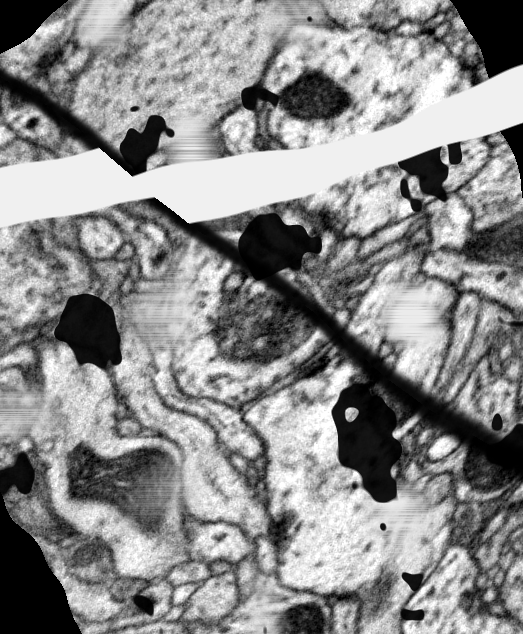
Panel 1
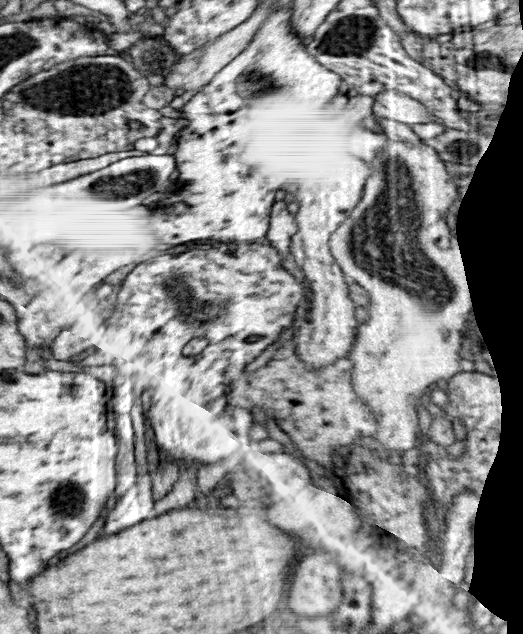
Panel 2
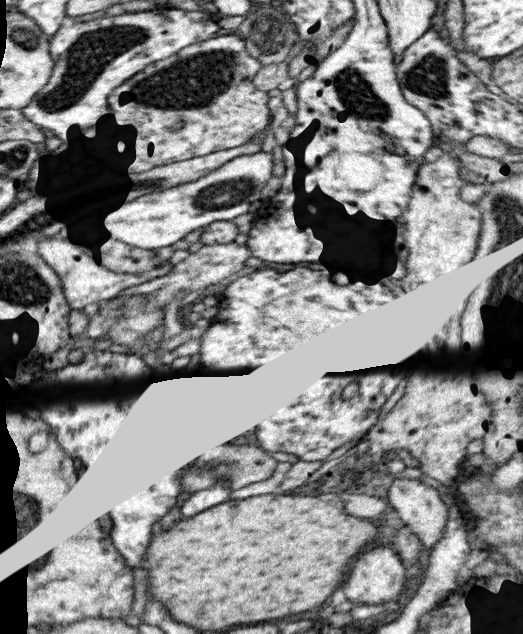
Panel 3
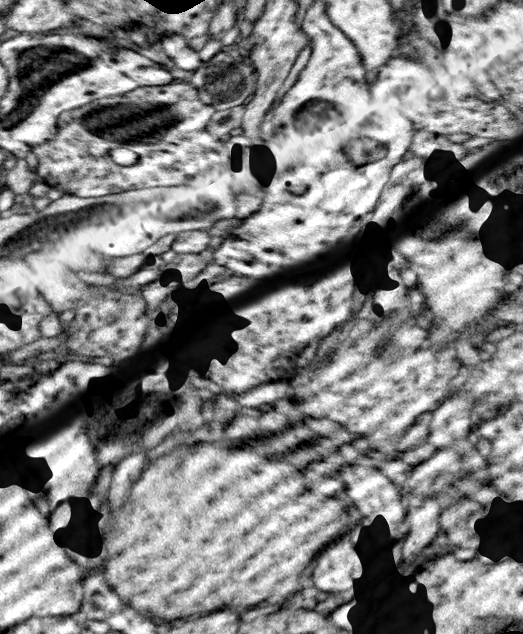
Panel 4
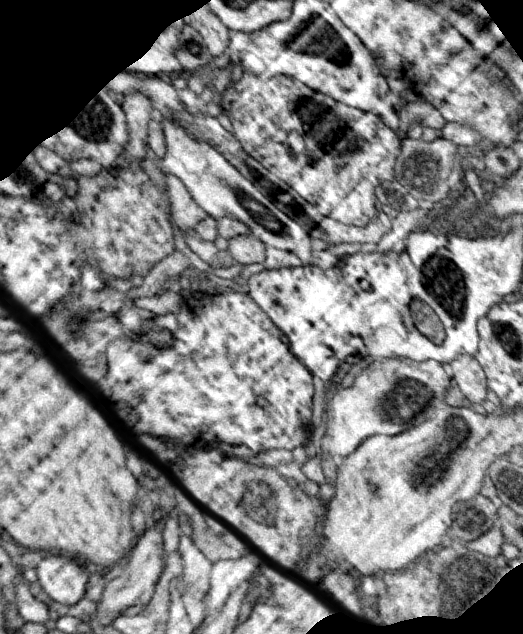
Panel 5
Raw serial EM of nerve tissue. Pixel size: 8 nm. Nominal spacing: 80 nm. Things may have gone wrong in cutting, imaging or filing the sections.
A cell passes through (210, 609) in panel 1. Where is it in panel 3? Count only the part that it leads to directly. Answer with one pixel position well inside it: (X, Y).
(504, 154)

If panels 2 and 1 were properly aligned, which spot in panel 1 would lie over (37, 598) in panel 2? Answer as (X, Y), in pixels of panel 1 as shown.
(266, 10)

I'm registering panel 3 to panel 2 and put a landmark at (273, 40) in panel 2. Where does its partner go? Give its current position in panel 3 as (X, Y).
(366, 52)

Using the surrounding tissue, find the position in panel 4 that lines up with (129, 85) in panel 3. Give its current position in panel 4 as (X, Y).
(78, 111)

